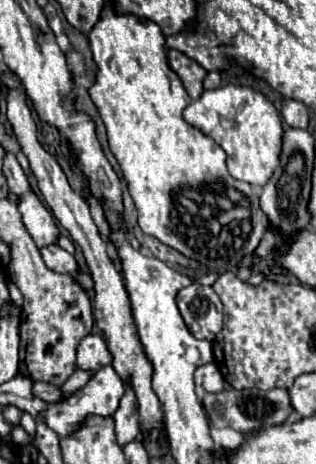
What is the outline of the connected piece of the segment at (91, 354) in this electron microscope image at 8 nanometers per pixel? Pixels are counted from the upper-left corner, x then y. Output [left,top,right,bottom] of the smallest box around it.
[76,333,112,371]

